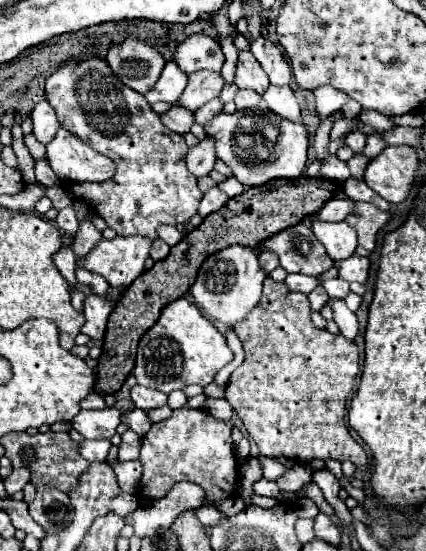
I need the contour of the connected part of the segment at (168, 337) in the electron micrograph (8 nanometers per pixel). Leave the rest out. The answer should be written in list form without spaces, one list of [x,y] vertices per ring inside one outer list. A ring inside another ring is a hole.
[[[183,296],[163,308],[157,324],[151,326],[147,336],[139,342],[133,376],[137,378],[137,384],[169,394],[173,390],[183,390],[189,384],[211,384],[215,374],[231,360],[233,352],[227,346],[225,336],[189,298]]]

